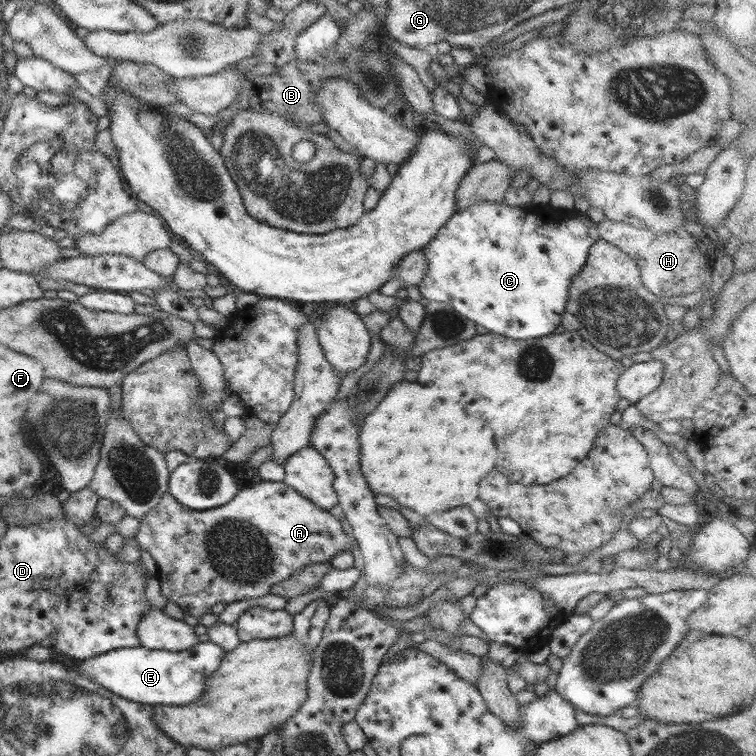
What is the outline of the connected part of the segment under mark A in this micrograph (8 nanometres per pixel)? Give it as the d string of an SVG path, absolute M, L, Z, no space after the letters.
M263 480L258 481L255 485L250 485L249 487L239 490L238 494L231 501L228 501L228 504L203 511L195 511L191 508L186 508L170 493L166 493L152 510L144 514L144 518L141 519L140 529L133 538L142 550L146 550L146 552L156 560L158 573L156 573L155 577L161 584L161 593L166 596L169 602L178 604L186 615L199 619L204 616L204 614L210 613L212 606L216 606L216 604L220 604L220 602L230 604L239 600L255 599L256 597L264 596L274 584L286 580L293 572L300 570L303 566L310 563L329 562L337 552L351 552L352 546L348 536L344 534L340 520L332 516L328 510L324 510L312 504L312 502L306 500L299 492L296 492L296 490L290 488L282 481L272 482Z

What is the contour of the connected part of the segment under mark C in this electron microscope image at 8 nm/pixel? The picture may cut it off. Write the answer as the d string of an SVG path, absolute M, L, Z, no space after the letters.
M480 201L474 203L471 207L454 213L450 220L438 230L438 234L427 244L421 248L421 253L427 260L427 269L424 278L418 285L425 302L434 300L442 302L454 307L464 318L484 326L489 332L508 336L508 338L516 338L516 340L528 340L528 338L536 339L552 334L561 324L562 315L565 313L566 303L569 297L569 288L572 279L582 272L586 264L589 250L592 245L600 239L597 224L594 222L588 225L583 219L576 218L573 213L562 213L560 217L554 218L553 223L546 223L538 220L534 210L523 209L521 206L509 206L504 202Z

